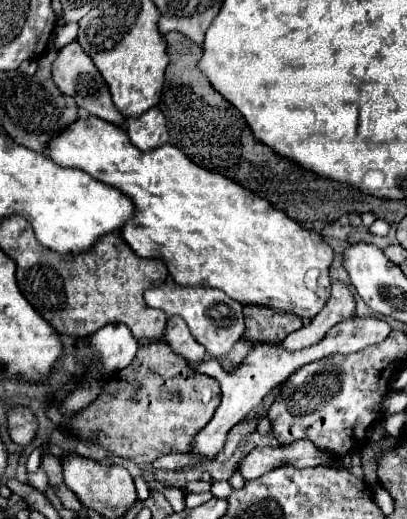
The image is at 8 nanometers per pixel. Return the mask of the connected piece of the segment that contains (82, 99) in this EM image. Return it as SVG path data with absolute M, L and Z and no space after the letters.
M77 41L65 45L59 53L57 53L57 59L53 61L51 65L51 71L53 71L53 81L55 85L65 93L65 95L71 95L77 105L85 111L89 111L91 115L95 117L101 117L103 121L109 121L109 123L115 123L115 125L123 125L123 115L113 107L111 103L111 93L109 93L109 87L105 83L105 79L101 77L101 73L97 71L97 67L93 65L93 61L83 53L81 45Z

